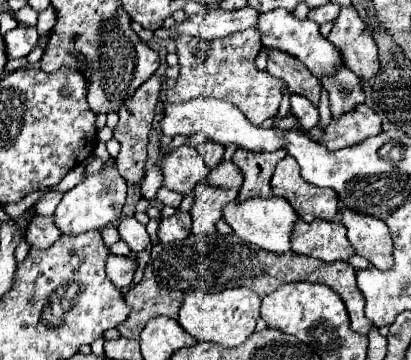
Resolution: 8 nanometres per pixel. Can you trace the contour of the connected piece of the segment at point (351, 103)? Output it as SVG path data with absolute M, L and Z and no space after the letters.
M340 64L340 68L336 68L332 76L324 76L324 80L320 82L322 82L324 92L328 94L334 120L352 112L358 104L364 102L360 78L354 76L344 64Z

